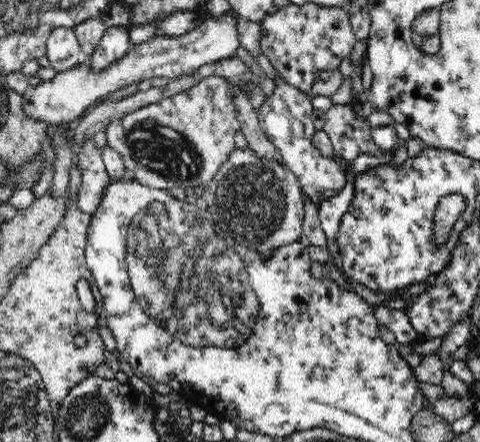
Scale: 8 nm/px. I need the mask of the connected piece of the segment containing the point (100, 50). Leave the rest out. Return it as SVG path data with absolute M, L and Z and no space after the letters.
M111 26L94 49L89 64L94 71L103 71L117 59L125 57L130 47L128 29L125 26Z

